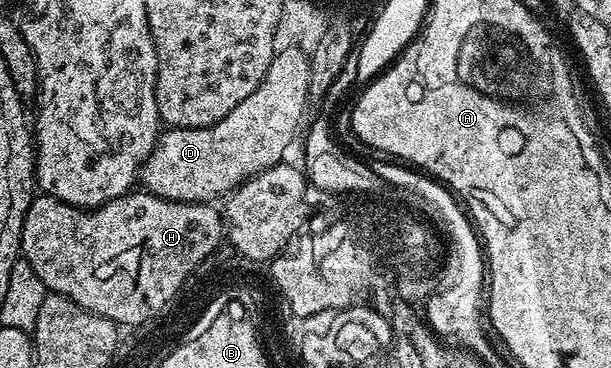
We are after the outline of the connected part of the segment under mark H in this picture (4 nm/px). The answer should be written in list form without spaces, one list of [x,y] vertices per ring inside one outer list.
[[[144,189],[118,197],[95,209],[81,209],[63,203],[52,195],[40,193],[32,204],[22,225],[20,234],[20,254],[38,273],[49,292],[76,296],[84,306],[106,315],[116,316],[124,322],[139,321],[151,315],[176,291],[176,283],[184,279],[184,271],[196,264],[201,256],[222,243],[226,235],[226,224],[219,210],[207,203],[175,203],[160,199]]]

